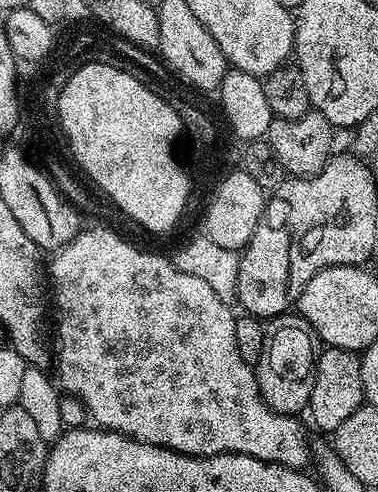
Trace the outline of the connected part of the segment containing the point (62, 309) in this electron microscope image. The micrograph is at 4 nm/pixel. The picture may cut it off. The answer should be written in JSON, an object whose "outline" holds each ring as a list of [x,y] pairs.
{"outline":[[[96,227],[93,231],[81,230],[76,238],[71,239],[65,247],[51,256],[52,271],[50,267],[50,291],[56,294],[54,299],[54,315],[56,311],[56,323],[54,319],[54,370],[55,378],[61,392],[73,395],[80,399],[82,406],[88,410],[91,422],[97,428],[106,431],[116,431],[120,435],[128,435],[150,445],[165,447],[171,451],[177,451],[183,455],[249,455],[258,457],[267,463],[277,463],[283,467],[297,469],[307,468],[308,443],[304,440],[304,427],[301,421],[294,415],[283,415],[270,405],[262,397],[256,381],[256,373],[253,364],[242,361],[242,355],[238,353],[238,343],[234,341],[234,325],[237,316],[232,315],[229,304],[206,281],[198,277],[190,277],[190,273],[182,273],[182,269],[175,267],[171,258],[163,259],[160,255],[151,255],[148,251],[139,251],[132,243],[127,243],[120,235],[107,231],[104,227]]]}

